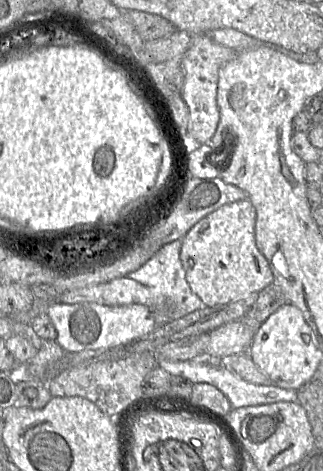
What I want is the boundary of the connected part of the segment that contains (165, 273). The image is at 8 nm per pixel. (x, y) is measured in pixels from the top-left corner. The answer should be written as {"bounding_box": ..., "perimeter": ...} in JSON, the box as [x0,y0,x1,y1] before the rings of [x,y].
{"bounding_box":[126,239,205,327],"perimeter":[[[182,239],[165,244],[139,269],[126,276],[142,285],[158,290],[165,296],[162,309],[153,311],[156,327],[180,319],[205,307],[201,299],[193,293],[186,280],[186,272],[180,258],[181,246]]]}

